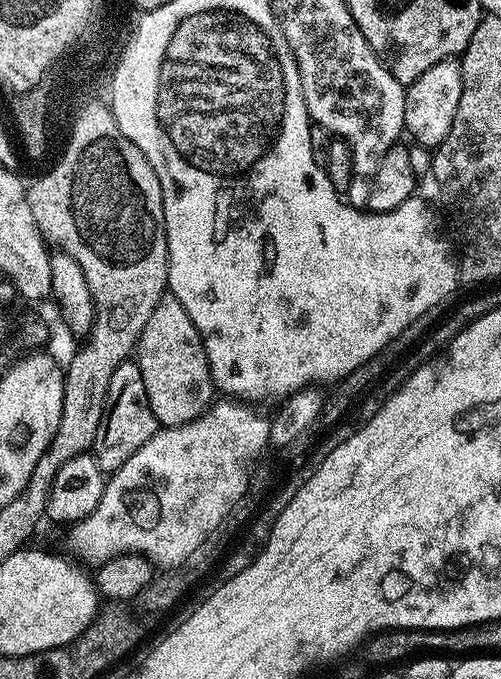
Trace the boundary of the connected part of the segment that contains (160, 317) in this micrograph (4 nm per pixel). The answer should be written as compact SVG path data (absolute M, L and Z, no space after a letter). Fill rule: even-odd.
M165 294L158 302L158 306L154 306L154 314L150 314L150 318L140 335L140 340L136 343L134 363L138 366L138 370L142 370L146 398L150 402L150 410L154 410L157 425L166 428L182 426L201 416L213 403L214 385L204 343L194 326L194 322L190 322L190 314L186 314L186 310L182 306L182 302L178 302L178 298Z

